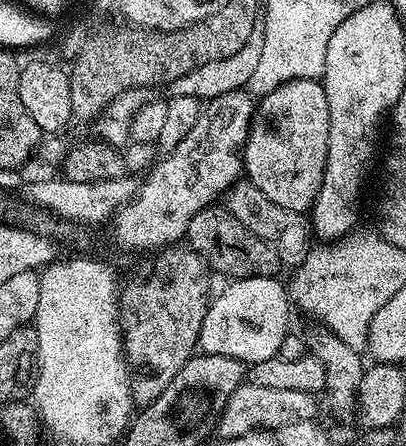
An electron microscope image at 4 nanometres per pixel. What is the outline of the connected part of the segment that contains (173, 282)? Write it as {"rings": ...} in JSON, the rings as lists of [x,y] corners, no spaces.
{"rings":[[[178,243],[162,247],[150,257],[153,258],[119,289],[121,343],[125,347],[125,356],[134,370],[142,369],[145,372],[133,382],[133,400],[141,407],[155,400],[165,390],[167,383],[171,383],[171,379],[175,379],[175,375],[179,375],[179,371],[194,357],[198,348],[199,331],[203,327],[203,319],[207,315],[211,300],[211,270],[195,250]]]}

